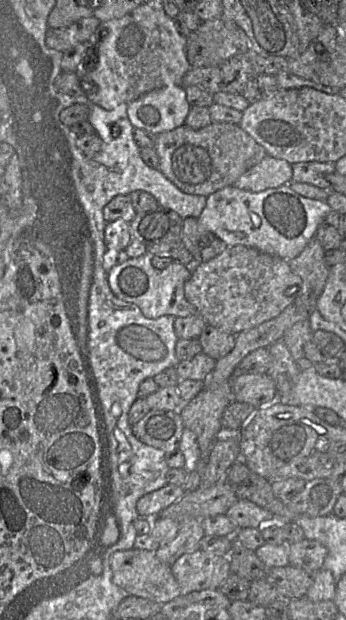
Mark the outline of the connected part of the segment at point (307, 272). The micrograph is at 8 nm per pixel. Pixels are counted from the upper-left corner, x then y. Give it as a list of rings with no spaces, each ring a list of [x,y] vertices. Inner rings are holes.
[[[313,238],[296,258],[288,261],[291,270],[302,280],[293,304],[309,314],[315,309],[329,275],[330,267],[326,264],[325,254],[321,243]]]

